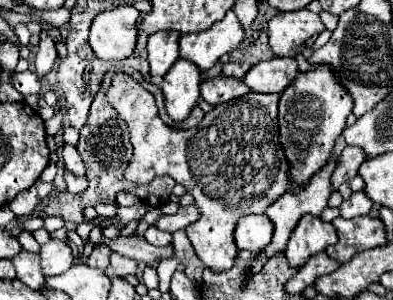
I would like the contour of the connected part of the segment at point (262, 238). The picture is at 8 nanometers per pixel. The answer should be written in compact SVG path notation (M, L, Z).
M243 216L237 222L235 228L235 244L237 250L247 250L247 252L261 252L273 236L273 224L269 222L269 218L263 216Z

